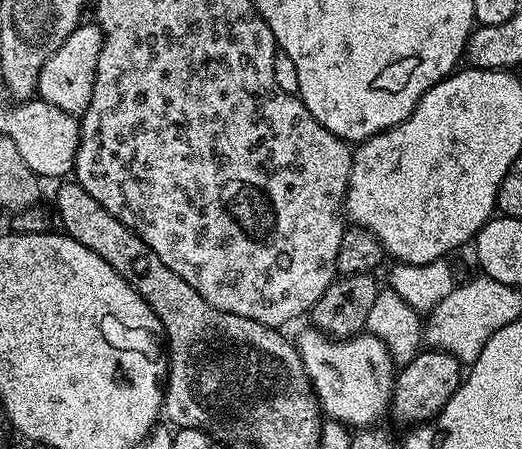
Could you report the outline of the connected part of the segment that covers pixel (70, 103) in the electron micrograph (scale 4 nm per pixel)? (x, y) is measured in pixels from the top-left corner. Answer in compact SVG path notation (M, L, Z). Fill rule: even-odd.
M81 24L62 40L62 48L42 64L36 94L43 102L54 104L54 108L62 108L62 112L70 112L77 116L83 115L84 110L90 104L90 96L94 96L94 76L98 56L102 52L104 34L95 24Z

